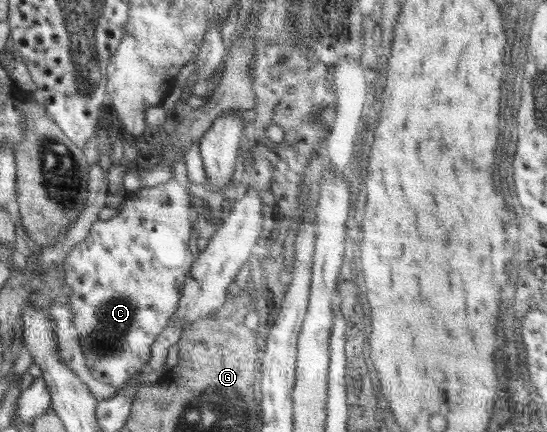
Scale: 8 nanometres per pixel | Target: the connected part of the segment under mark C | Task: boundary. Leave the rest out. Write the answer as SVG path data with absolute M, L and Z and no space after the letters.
M182 151L182 153L176 157L176 161L171 165L172 178L167 183L156 185L150 189L141 189L136 195L127 198L127 200L124 200L119 205L120 210L115 217L108 221L98 220L96 223L93 223L86 240L77 243L77 247L73 247L73 251L69 253L68 259L65 259L63 265L66 272L65 284L71 288L71 296L66 298L66 305L72 309L73 315L75 315L72 320L79 334L81 351L83 351L83 355L85 355L85 367L89 369L91 377L97 379L97 381L101 381L101 383L109 383L109 385L117 387L133 378L138 371L142 371L145 364L150 361L151 346L155 343L157 335L168 325L171 316L177 309L178 301L185 288L185 281L190 273L194 257L189 249L192 218L189 187L193 187L193 184L189 178L187 178L184 155L185 152Z

